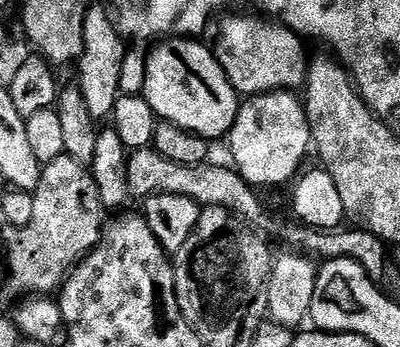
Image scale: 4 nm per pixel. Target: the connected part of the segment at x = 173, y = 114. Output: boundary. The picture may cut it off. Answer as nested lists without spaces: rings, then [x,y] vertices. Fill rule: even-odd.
[[[173,36],[157,41],[152,50],[152,58],[145,61],[146,80],[144,81],[143,98],[156,113],[157,119],[173,122],[178,128],[196,134],[205,140],[223,139],[236,123],[236,113],[242,102],[238,97],[231,80],[226,76],[222,64],[216,59],[211,45],[203,46],[200,40],[192,36]]]

